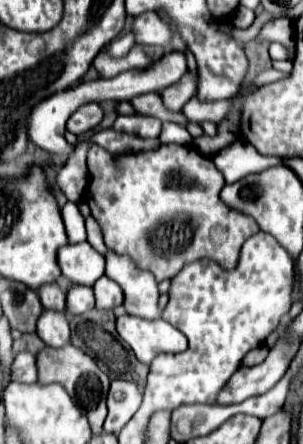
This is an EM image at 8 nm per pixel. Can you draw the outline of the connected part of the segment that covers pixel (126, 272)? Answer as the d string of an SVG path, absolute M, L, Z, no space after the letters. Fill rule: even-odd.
M108 252L106 276L124 290L124 308L128 314L146 320L162 318L164 310L158 306L160 290L152 272L138 270L126 256Z

